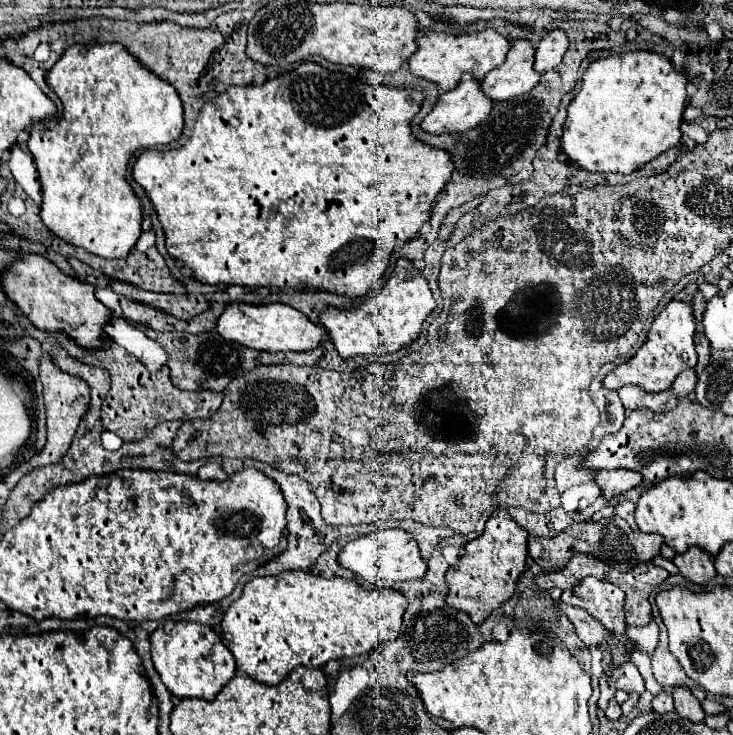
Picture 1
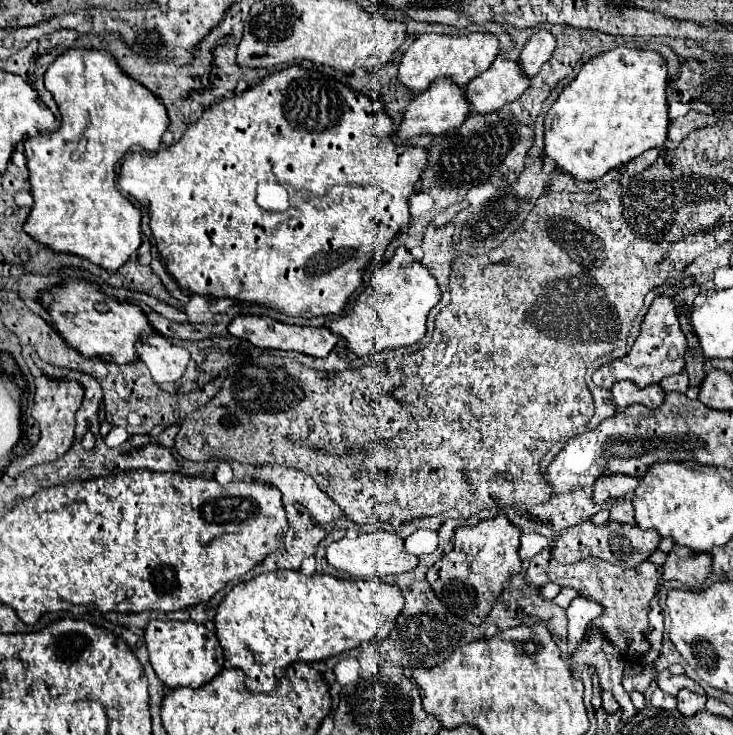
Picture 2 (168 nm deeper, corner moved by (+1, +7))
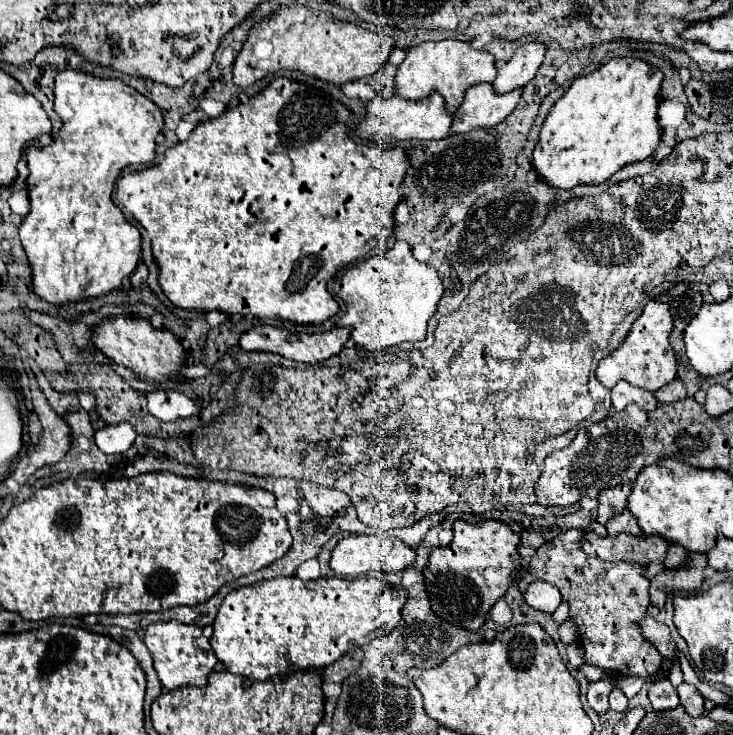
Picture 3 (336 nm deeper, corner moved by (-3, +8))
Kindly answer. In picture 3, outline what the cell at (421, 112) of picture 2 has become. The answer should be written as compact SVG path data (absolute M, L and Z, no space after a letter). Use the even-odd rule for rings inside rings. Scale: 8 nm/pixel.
M432 93L430 97L418 101L406 101L396 95L388 99L376 95L374 99L366 102L366 116L362 121L358 121L356 134L366 141L438 140L450 133L450 125L452 125L452 115L446 113L442 95L438 93Z

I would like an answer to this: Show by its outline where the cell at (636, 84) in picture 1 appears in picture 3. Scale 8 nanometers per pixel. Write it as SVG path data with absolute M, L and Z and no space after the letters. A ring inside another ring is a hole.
M622 57L610 59L594 73L576 79L570 89L554 103L540 129L540 141L536 143L532 155L532 167L542 177L542 181L564 191L574 189L576 185L598 185L608 181L624 165L648 159L660 143L656 111L662 77L662 71L650 67L642 59Z

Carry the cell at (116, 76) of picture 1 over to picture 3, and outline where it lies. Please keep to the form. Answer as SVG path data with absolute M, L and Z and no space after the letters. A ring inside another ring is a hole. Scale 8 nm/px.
M66 69L66 71L58 73L56 87L54 87L54 97L56 97L54 99L54 111L60 115L64 125L62 125L60 133L56 135L56 139L52 141L50 147L28 147L26 149L26 163L28 163L28 169L30 169L30 177L26 179L28 199L30 199L30 213L24 217L24 221L20 225L20 243L26 251L26 257L28 257L28 263L30 263L30 269L32 269L34 293L38 293L38 297L44 299L46 303L66 305L66 303L72 303L72 301L86 301L86 299L92 299L92 297L106 295L114 289L120 289L124 277L130 277L134 273L134 269L138 267L138 263L140 263L140 231L136 227L132 227L126 221L126 217L122 215L122 211L112 203L112 189L114 189L114 183L116 183L120 171L126 165L150 163L154 159L156 137L162 131L162 113L152 101L146 101L146 97L142 97L136 89L130 89L122 81L90 77L88 73L78 73L78 71L72 71L72 69Z

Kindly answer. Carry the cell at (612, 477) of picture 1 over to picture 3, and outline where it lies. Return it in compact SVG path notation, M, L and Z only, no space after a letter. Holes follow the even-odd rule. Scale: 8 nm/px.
M632 483L618 485L618 487L612 487L612 489L602 491L598 495L600 505L598 505L598 517L596 517L596 521L604 525L610 517L622 513L622 509L626 509L626 501L628 501L630 489L632 489Z

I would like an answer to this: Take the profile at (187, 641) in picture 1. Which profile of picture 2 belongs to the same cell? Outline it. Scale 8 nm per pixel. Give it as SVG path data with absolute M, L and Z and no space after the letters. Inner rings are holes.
M150 620L150 624L146 626L144 640L146 640L152 668L168 688L204 686L206 682L210 682L210 678L214 678L224 668L224 650L216 634L210 632L204 624Z

